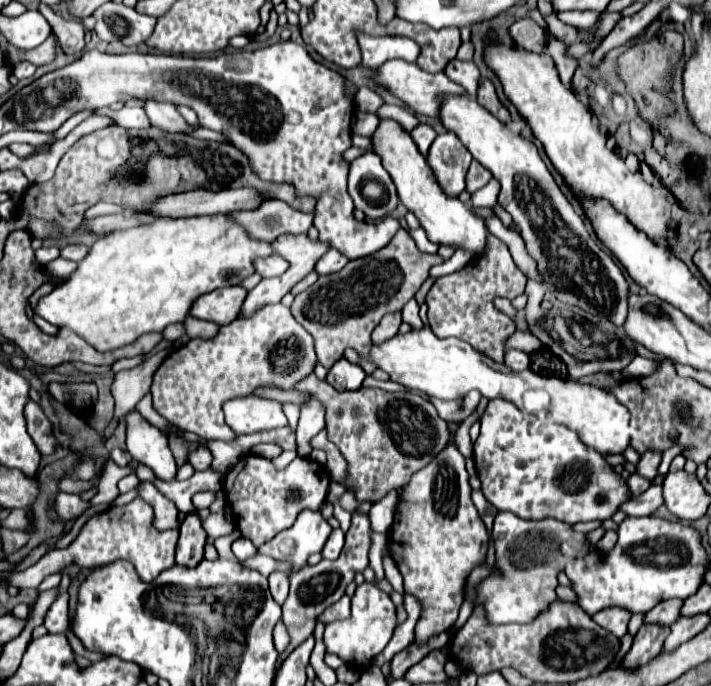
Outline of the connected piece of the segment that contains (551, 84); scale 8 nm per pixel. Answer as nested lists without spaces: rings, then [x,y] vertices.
[[[488,46],[484,56],[486,64],[498,74],[504,94],[532,126],[532,132],[542,142],[552,166],[564,176],[572,190],[578,192],[580,198],[608,200],[640,232],[646,232],[652,242],[670,246],[672,202],[658,186],[648,184],[640,170],[632,172],[616,148],[606,146],[608,136],[594,122],[594,114],[560,82],[552,58],[548,54],[532,54],[506,46]]]

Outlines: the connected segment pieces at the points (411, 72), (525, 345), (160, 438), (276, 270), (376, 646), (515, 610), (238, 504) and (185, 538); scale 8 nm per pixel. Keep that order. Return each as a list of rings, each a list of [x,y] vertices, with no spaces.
[[[390,60],[384,66],[378,68],[378,78],[376,78],[382,86],[386,86],[394,96],[398,96],[402,102],[410,104],[414,108],[414,112],[424,114],[424,116],[438,116],[438,110],[442,108],[442,98],[446,94],[466,94],[466,90],[462,90],[462,86],[458,86],[456,82],[452,82],[444,72],[426,72],[416,64],[410,62],[402,62],[402,60]]]
[[[516,330],[514,336],[510,336],[506,340],[506,348],[516,348],[516,350],[522,350],[522,352],[534,352],[542,346],[542,342],[528,330]]]
[[[130,412],[126,416],[126,424],[126,444],[132,458],[152,468],[160,480],[174,480],[178,466],[168,448],[168,436],[156,426],[148,424],[138,412]]]
[[[270,254],[270,258],[256,258],[254,260],[254,270],[260,276],[280,276],[286,268],[288,268],[288,262],[278,254]]]
[[[362,584],[352,596],[352,616],[348,620],[336,620],[326,626],[324,646],[326,652],[338,654],[346,664],[366,670],[372,660],[388,646],[396,630],[396,606],[388,594],[378,590],[374,584]]]
[[[498,512],[494,520],[494,546],[496,546],[496,566],[502,570],[502,576],[486,578],[478,586],[476,604],[484,604],[486,616],[494,624],[510,622],[532,622],[540,610],[546,610],[548,604],[556,598],[556,574],[564,564],[574,556],[584,556],[590,548],[584,534],[574,532],[570,524],[558,522],[554,518],[546,520],[522,520],[516,514]]]
[[[248,454],[228,474],[224,482],[226,500],[232,504],[234,520],[244,538],[256,546],[272,540],[278,532],[290,528],[302,510],[320,510],[326,500],[330,476],[326,468],[310,458],[294,458],[286,468],[278,470],[272,460]]]
[[[190,512],[186,520],[180,524],[180,540],[176,548],[176,564],[180,566],[196,566],[204,558],[206,546],[206,530],[198,512]]]

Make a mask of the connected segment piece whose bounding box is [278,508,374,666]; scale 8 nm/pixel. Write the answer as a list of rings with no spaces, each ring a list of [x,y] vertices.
[[[356,508],[352,514],[352,526],[346,532],[346,544],[344,544],[342,554],[336,560],[322,560],[320,564],[306,566],[300,572],[296,572],[294,576],[290,576],[290,594],[282,606],[282,620],[284,620],[288,634],[290,634],[290,646],[288,646],[286,654],[280,654],[278,666],[300,642],[304,642],[314,632],[314,626],[316,626],[314,618],[318,618],[328,606],[338,602],[344,596],[346,586],[350,582],[354,582],[354,576],[368,566],[368,552],[370,552],[372,534],[374,534],[374,530],[370,524],[370,514],[362,514]]]

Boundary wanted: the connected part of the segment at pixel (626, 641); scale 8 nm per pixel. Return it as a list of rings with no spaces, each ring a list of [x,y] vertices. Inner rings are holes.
[[[626,634],[623,638],[620,639],[620,648],[616,654],[615,660],[609,666],[610,668],[615,668],[618,665],[618,662],[626,655],[630,650],[633,642],[633,637],[629,634]]]

